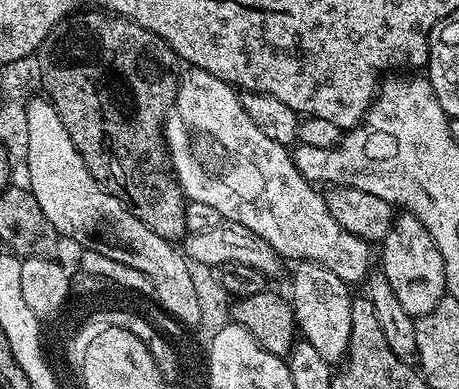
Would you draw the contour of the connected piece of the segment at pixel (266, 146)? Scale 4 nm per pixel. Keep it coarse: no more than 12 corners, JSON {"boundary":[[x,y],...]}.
{"boundary":[[181,74],[170,168],[294,263],[351,287],[371,242],[344,231],[235,86]]}

